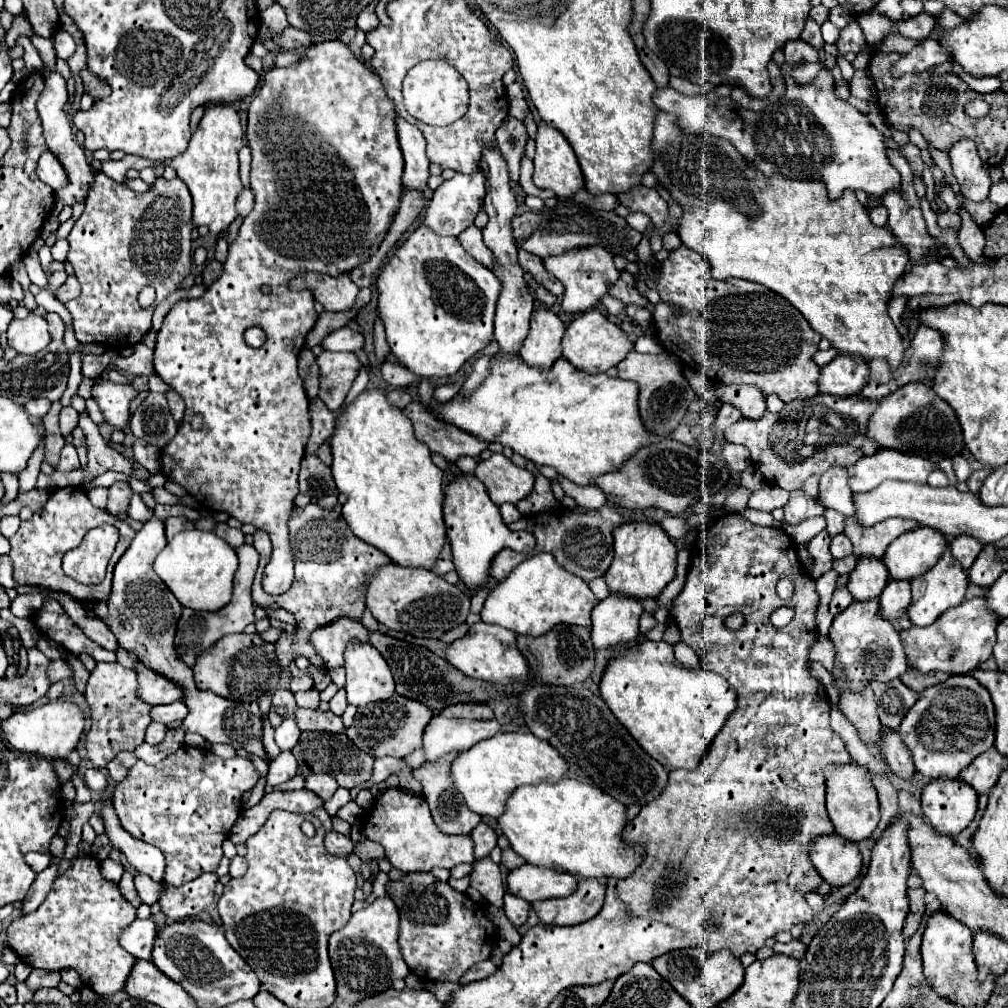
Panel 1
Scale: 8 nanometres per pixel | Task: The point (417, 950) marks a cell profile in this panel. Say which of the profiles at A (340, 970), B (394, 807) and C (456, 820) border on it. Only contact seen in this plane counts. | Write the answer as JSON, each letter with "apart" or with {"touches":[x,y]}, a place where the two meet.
{"A":{"touches":[398,931]},"B":{"touches":[417,871]},"C":"apart"}

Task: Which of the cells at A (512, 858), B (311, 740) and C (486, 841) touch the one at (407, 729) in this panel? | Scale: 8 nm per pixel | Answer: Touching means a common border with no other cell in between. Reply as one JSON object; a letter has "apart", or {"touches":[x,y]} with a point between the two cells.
{"A":"apart","B":{"touches":[357,746]},"C":"apart"}

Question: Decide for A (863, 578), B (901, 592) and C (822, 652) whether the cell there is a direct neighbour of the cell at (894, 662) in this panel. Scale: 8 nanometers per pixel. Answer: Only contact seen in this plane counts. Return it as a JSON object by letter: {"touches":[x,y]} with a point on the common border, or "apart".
{"A":{"touches":[865,601]},"B":{"touches":[880,613]},"C":{"touches":[833,652]}}

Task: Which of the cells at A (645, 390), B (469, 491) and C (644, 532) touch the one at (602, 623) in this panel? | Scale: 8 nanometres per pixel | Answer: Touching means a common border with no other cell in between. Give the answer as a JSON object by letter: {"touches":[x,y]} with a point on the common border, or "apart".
{"A":"apart","B":"apart","C":{"touches":[626,597]}}

